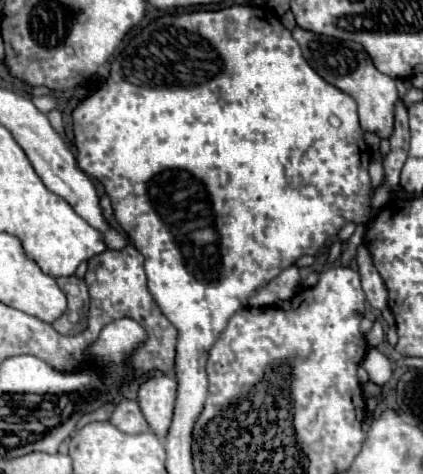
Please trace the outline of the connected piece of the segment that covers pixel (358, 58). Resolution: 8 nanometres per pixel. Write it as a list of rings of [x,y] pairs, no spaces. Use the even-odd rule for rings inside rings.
[[[299,26],[293,28],[293,38],[299,42],[301,52],[303,52],[305,60],[309,62],[309,66],[321,78],[325,78],[329,84],[337,86],[339,90],[343,90],[345,94],[355,98],[355,102],[359,106],[361,128],[375,132],[379,138],[389,138],[393,134],[393,112],[395,112],[395,104],[399,100],[399,92],[395,86],[395,80],[381,74],[373,66],[371,58],[363,52],[363,46],[357,42],[349,42],[349,40],[317,36],[315,32],[303,30]],[[345,50],[353,50],[353,52],[349,52],[345,56]]]

